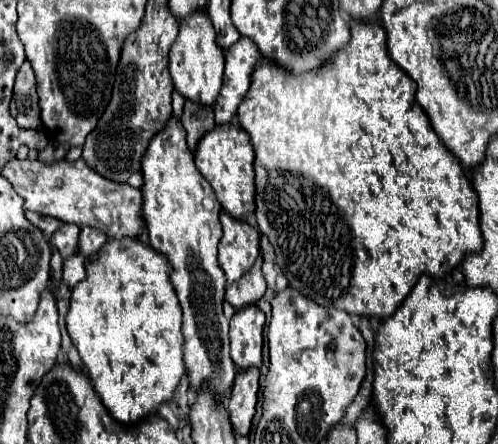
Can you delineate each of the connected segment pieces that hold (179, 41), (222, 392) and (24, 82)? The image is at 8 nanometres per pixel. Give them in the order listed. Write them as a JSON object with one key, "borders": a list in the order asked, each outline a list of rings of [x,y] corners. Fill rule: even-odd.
{"borders":[[[[206,13],[190,15],[188,19],[182,19],[180,33],[170,49],[170,77],[174,83],[174,89],[192,103],[202,105],[214,105],[222,87],[222,73],[224,73],[224,51],[218,49],[214,43],[216,31],[210,25],[210,19]]],[[[170,119],[168,127],[158,133],[142,159],[142,175],[144,175],[144,219],[148,225],[148,243],[152,249],[162,253],[170,267],[170,281],[174,285],[174,291],[180,299],[182,307],[182,335],[184,335],[184,365],[188,371],[188,383],[190,391],[198,393],[206,385],[212,397],[218,403],[226,401],[226,395],[234,383],[234,363],[230,359],[230,341],[228,341],[228,319],[222,313],[224,293],[226,293],[226,273],[220,269],[218,263],[218,243],[222,239],[222,225],[220,225],[220,203],[210,187],[210,183],[200,175],[200,171],[194,165],[194,155],[190,153],[186,145],[186,131],[180,123]]],[[[28,61],[18,69],[14,97],[10,103],[10,113],[14,115],[18,127],[22,129],[38,129],[40,127],[40,109],[36,95],[36,77]]]]}

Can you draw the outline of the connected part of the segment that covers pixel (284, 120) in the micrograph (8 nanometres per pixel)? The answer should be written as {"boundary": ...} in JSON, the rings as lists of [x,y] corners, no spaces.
{"boundary":[[[350,21],[352,27],[352,39],[346,47],[342,47],[338,53],[326,61],[320,69],[306,71],[304,75],[288,75],[282,67],[262,61],[252,75],[252,85],[248,89],[246,99],[238,107],[238,121],[240,127],[250,135],[250,141],[256,151],[254,159],[254,171],[256,171],[256,219],[260,231],[270,239],[276,263],[286,275],[290,287],[298,289],[304,297],[316,301],[322,307],[336,307],[342,311],[348,311],[350,315],[360,315],[366,319],[388,319],[402,299],[412,291],[418,277],[428,275],[436,277],[438,281],[446,279],[464,259],[468,253],[478,253],[482,249],[482,233],[480,233],[480,211],[478,211],[478,197],[468,181],[462,165],[456,161],[456,157],[446,151],[438,135],[434,133],[428,115],[424,109],[416,103],[416,83],[390,59],[386,51],[386,35],[380,23],[360,23]]]}

